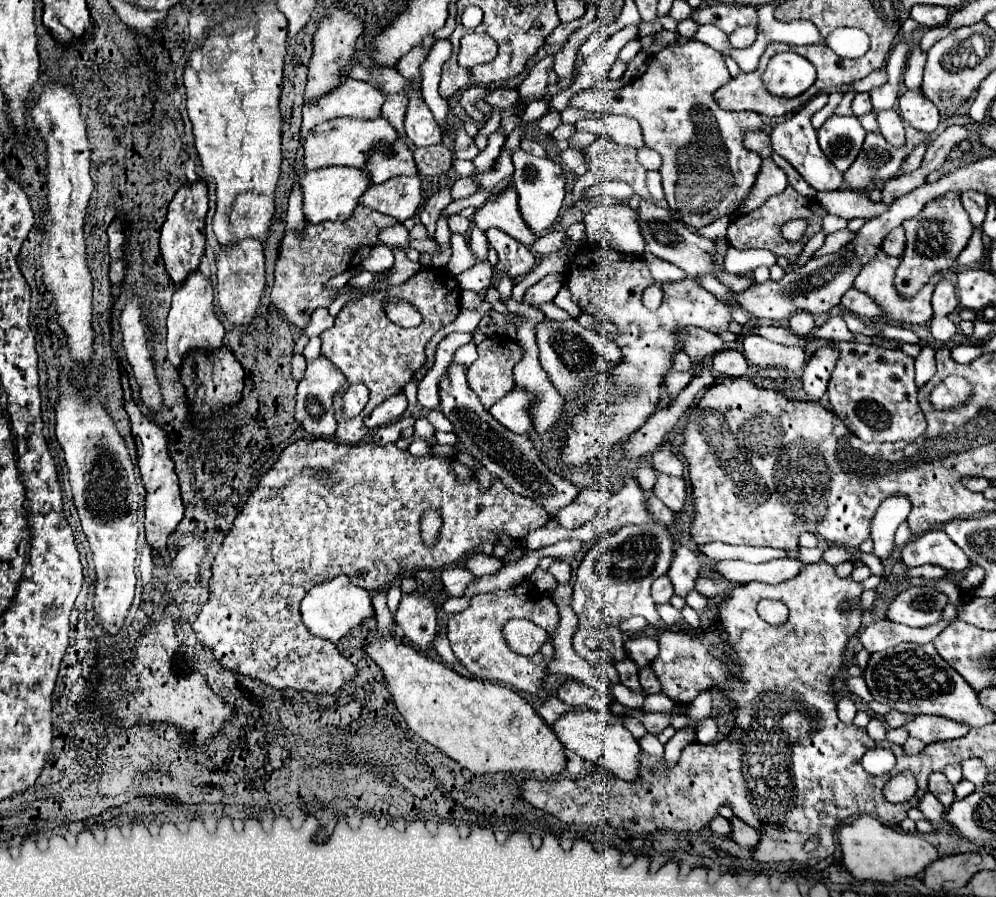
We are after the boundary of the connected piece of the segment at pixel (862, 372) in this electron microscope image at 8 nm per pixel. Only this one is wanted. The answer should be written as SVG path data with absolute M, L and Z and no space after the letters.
M836 342L840 350L840 360L828 382L828 400L832 412L846 424L850 432L854 432L864 442L898 442L916 440L926 430L924 414L916 400L916 384L914 380L914 358L904 354L902 350L886 350L880 346L856 344L856 342Z

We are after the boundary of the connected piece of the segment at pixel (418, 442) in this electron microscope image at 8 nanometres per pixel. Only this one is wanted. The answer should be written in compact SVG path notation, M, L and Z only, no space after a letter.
M414 438L414 440L410 442L408 452L414 454L414 456L426 456L426 454L430 454L430 446L428 446L426 440L422 440L422 438Z

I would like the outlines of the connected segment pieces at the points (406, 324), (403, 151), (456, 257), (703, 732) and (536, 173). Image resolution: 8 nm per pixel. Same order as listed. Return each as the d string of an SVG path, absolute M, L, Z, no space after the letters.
M388 302L384 304L384 310L388 314L388 320L392 320L394 324L402 326L402 328L410 328L410 326L418 326L420 324L420 314L414 306L410 306L408 302Z
M396 140L394 144L378 144L368 158L366 170L372 184L382 184L394 176L418 174L412 150L404 144L404 140Z
M458 233L451 234L452 258L446 268L448 268L448 272L452 272L453 276L457 276L475 265L475 258L464 237Z
M709 717L700 721L700 726L696 731L696 740L700 744L712 744L714 738L718 735L718 727L716 721Z
M518 150L512 156L514 162L514 186L518 192L518 206L522 212L522 218L526 220L526 224L530 226L532 232L542 234L546 228L550 228L550 224L558 218L562 200L564 200L564 186L566 186L566 176L564 176L564 168L560 162L556 162L550 156L544 158L536 158L528 152Z

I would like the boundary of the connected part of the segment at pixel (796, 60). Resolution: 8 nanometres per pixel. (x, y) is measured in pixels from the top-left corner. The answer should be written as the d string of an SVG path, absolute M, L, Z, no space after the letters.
M776 54L764 72L764 86L777 97L794 98L816 82L816 70L800 54Z

